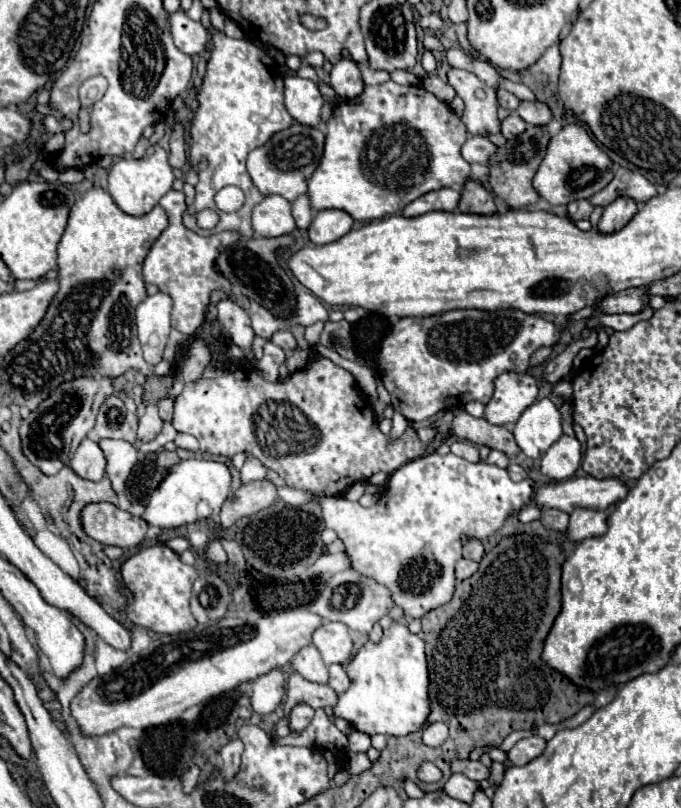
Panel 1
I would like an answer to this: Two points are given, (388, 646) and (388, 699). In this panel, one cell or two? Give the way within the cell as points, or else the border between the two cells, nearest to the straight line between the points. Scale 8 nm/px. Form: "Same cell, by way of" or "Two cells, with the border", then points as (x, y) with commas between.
Same cell, by way of (392, 673)

